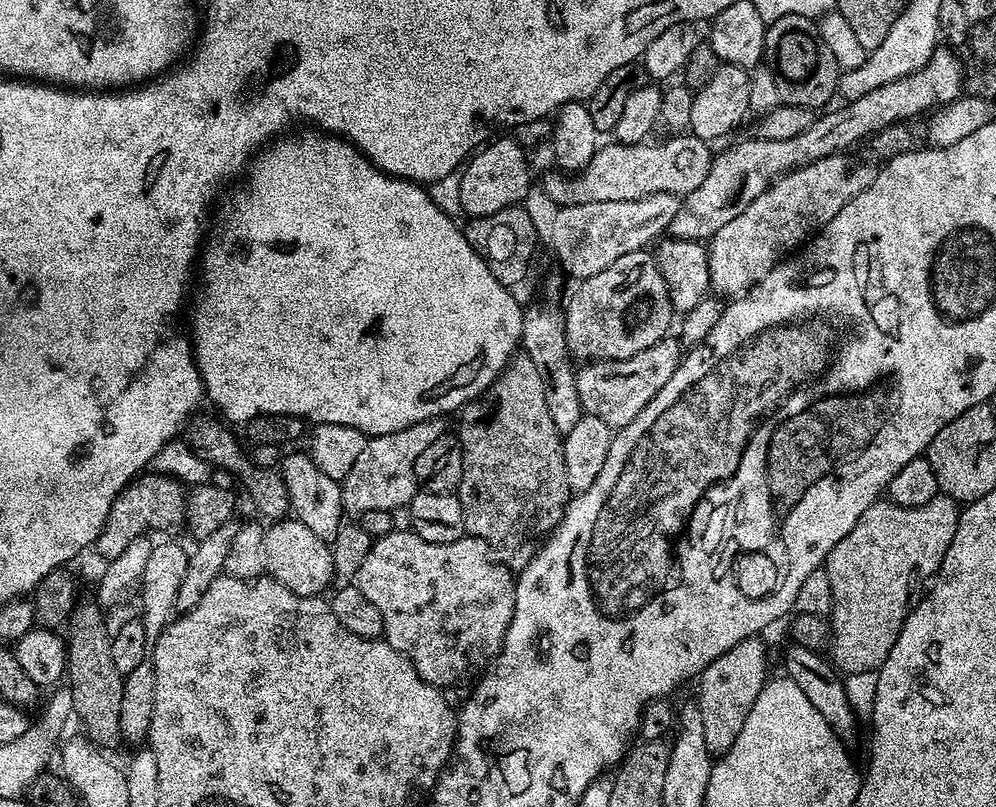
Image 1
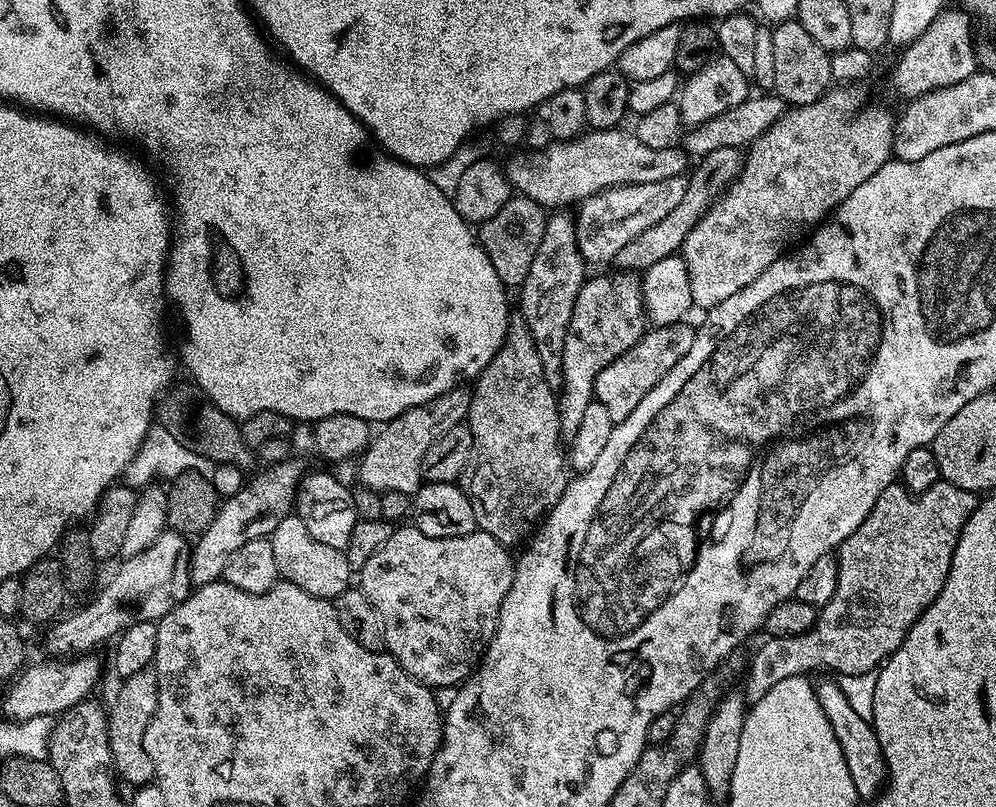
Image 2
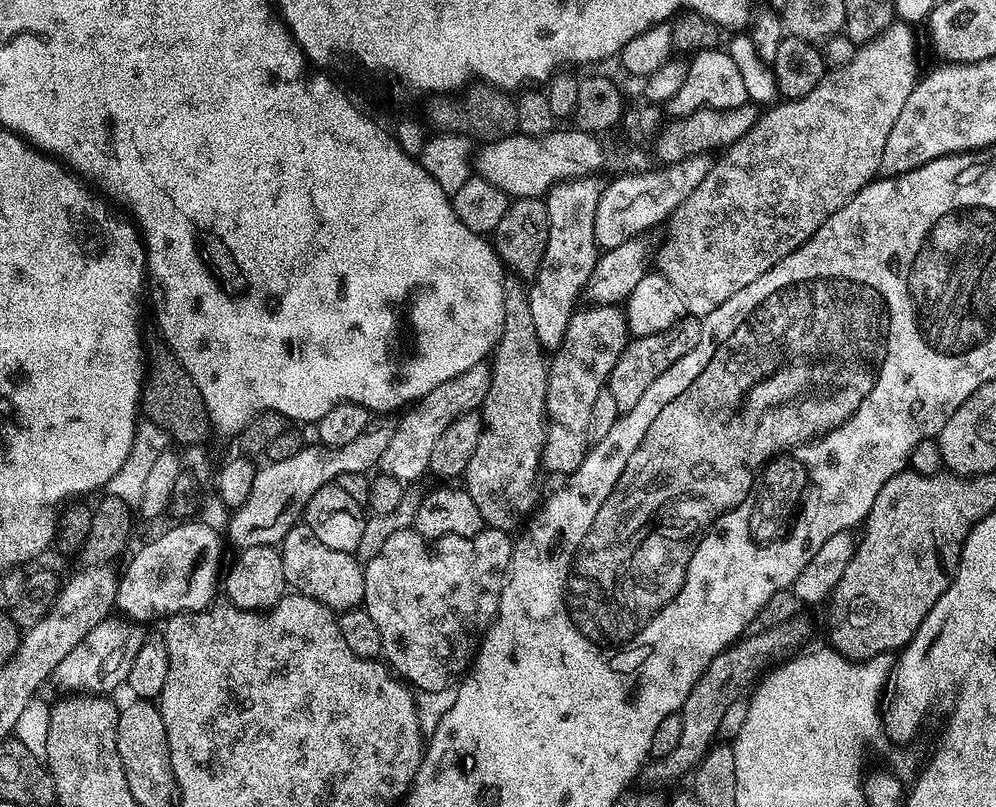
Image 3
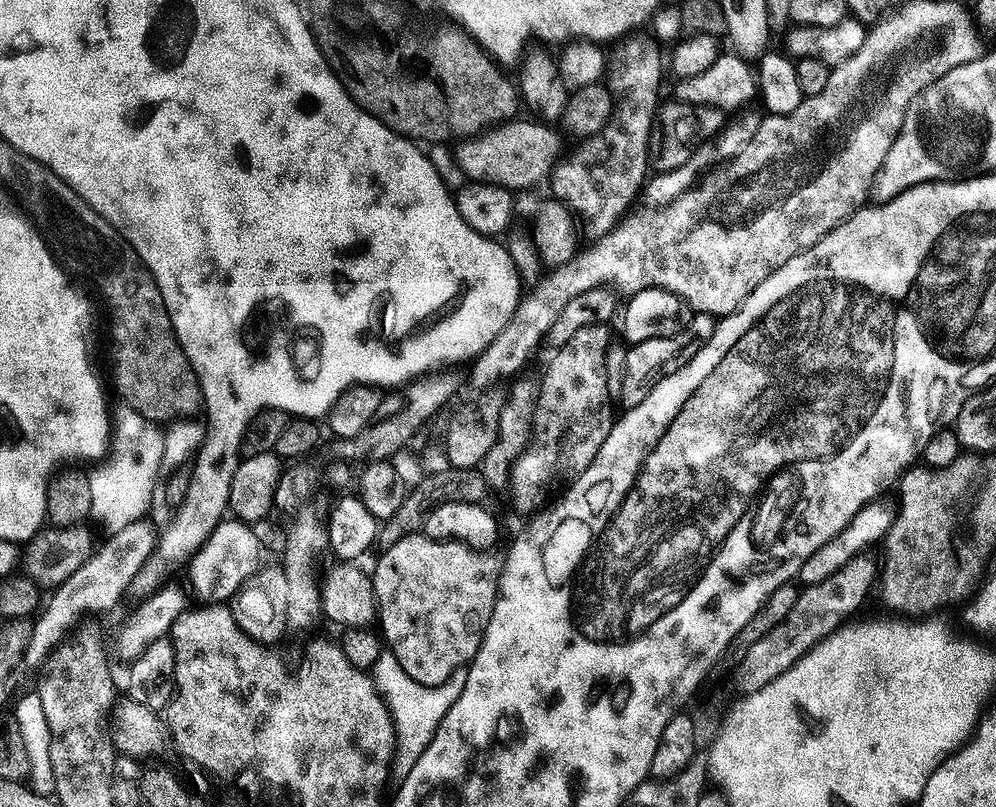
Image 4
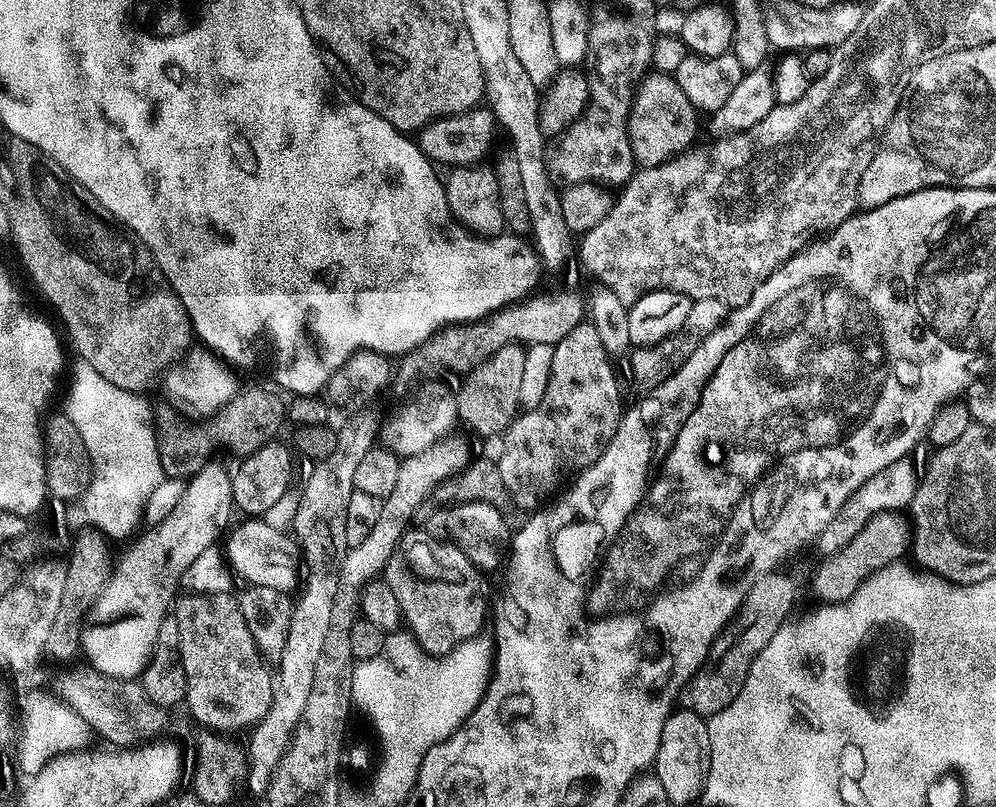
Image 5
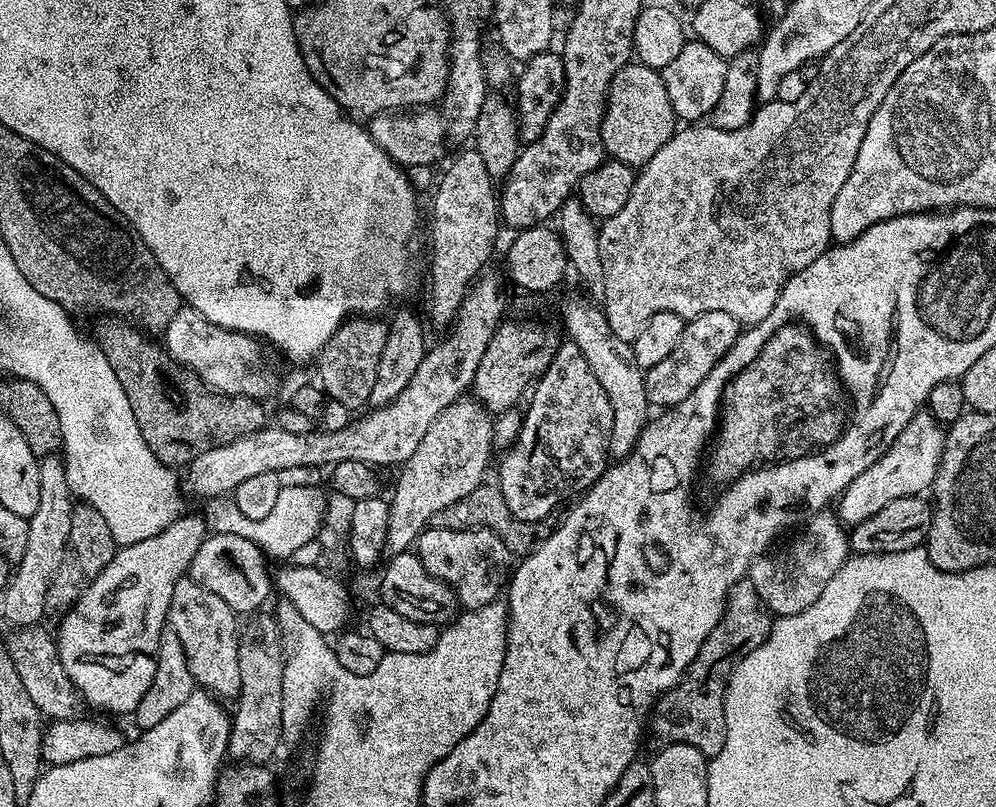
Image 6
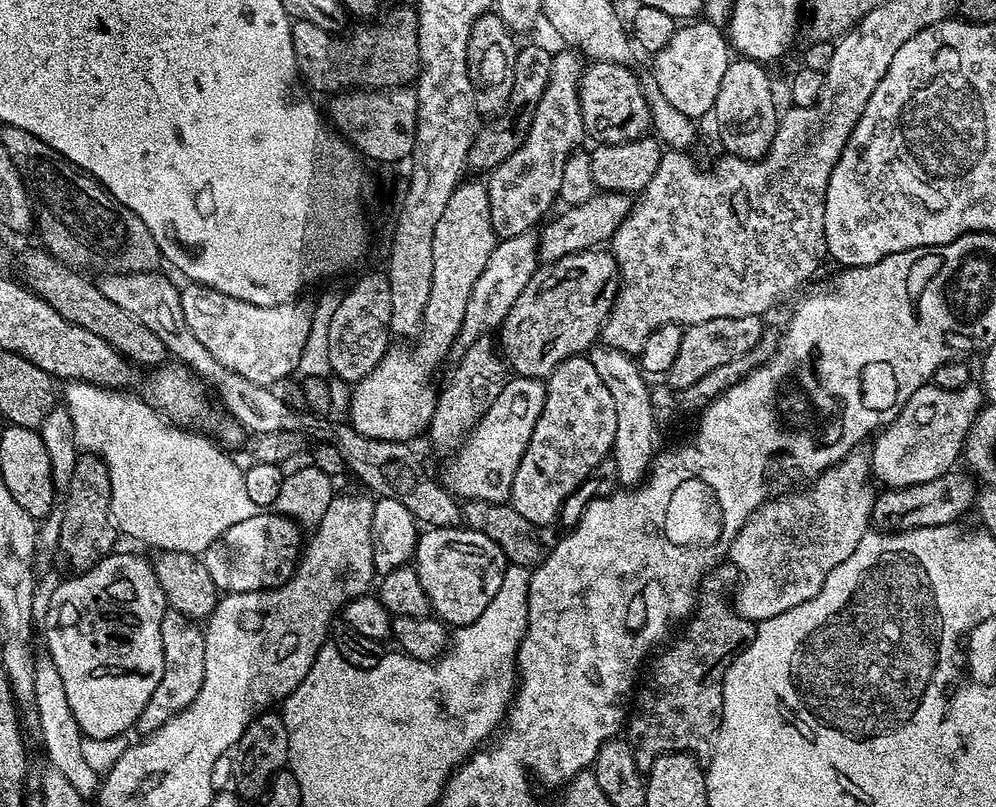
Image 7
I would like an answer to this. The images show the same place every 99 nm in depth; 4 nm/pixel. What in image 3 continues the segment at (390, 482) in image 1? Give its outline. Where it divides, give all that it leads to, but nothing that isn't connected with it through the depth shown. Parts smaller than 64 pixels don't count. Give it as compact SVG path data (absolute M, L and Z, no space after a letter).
M487 361L475 363L469 370L450 378L447 382L442 382L441 386L436 386L430 394L407 409L402 414L405 414L402 420L397 421L390 444L381 456L379 462L381 471L403 482L419 481L416 479L428 472L430 453L434 450L438 438L442 436L443 430L462 414L475 411L483 405L491 381L489 363Z

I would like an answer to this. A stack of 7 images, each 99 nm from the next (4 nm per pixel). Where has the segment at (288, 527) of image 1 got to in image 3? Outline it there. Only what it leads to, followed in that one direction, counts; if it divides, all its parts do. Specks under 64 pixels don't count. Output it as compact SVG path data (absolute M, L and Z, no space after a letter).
M299 522L286 534L279 549L282 558L284 582L289 589L314 598L333 610L347 610L363 605L364 569L351 552L330 550L322 546L307 524Z

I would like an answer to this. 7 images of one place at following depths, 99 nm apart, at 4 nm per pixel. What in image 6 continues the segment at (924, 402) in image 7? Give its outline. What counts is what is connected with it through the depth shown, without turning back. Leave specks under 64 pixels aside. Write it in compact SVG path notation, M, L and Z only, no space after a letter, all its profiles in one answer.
M927 410L917 412L910 420L906 430L898 434L898 438L882 454L874 466L862 470L850 486L846 486L844 493L838 498L838 515L845 525L855 526L860 524L871 515L877 514L878 510L894 502L894 498L906 498L907 496L918 496L927 493L933 482L942 462L944 453L944 437L946 435L945 425L941 424Z

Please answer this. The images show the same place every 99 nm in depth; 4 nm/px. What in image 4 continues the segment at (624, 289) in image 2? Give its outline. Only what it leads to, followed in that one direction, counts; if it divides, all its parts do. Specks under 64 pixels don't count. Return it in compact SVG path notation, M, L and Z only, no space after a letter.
M591 324L582 326L570 342L555 349L544 368L544 377L540 380L540 388L536 392L536 409L532 415L532 432L524 451L512 463L510 473L510 493L512 504L520 512L535 513L545 507L548 495L561 486L577 480L594 462L598 450L602 450L602 442L606 442L606 434L610 434L614 423L612 406L614 400L607 394L606 386L606 354L610 347L608 341L608 324Z

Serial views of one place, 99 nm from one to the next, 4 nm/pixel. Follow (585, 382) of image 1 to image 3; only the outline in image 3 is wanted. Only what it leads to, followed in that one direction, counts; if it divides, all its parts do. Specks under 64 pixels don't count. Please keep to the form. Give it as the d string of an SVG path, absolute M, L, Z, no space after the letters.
M688 314L670 326L670 330L629 339L618 362L614 362L614 370L608 376L606 385L606 390L614 396L618 412L623 414L634 410L642 394L646 394L646 390L650 390L650 386L654 386L654 382L658 382L658 378L662 378L662 374L666 374L666 370L678 362L678 358L690 354L690 350L698 346L698 338L702 338L702 323L695 315Z

